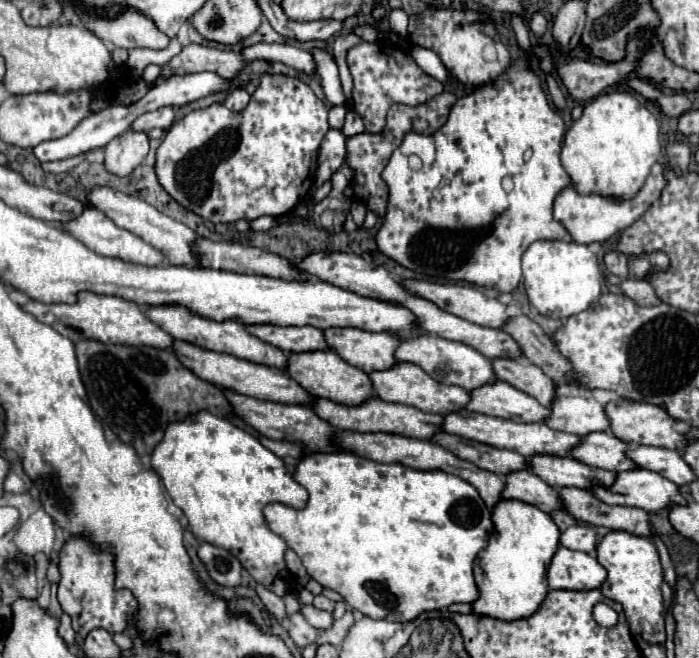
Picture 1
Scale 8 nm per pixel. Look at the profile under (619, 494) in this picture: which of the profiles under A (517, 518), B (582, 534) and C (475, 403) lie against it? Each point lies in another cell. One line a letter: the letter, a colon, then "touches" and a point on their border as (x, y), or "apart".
A: apart
B: apart
C: apart

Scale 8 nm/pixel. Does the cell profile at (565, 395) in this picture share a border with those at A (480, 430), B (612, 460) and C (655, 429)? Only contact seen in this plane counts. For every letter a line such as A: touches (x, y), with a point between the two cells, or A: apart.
A: touches (560, 431)
B: touches (594, 432)
C: touches (607, 417)

